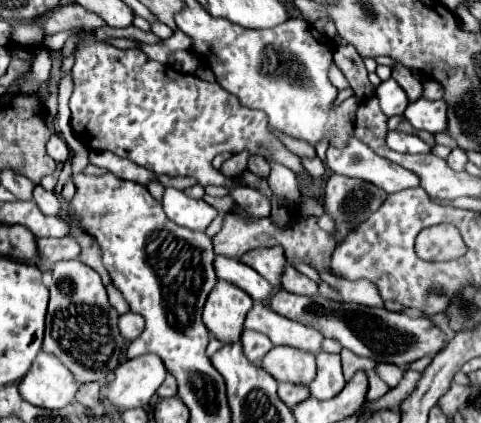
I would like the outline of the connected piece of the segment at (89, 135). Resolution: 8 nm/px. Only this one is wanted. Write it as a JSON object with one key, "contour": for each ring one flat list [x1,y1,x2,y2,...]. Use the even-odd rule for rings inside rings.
{"contour":[[86,31,86,33,82,35,82,39,78,41,78,45,76,45,74,51,76,51,76,53,74,53,74,67,72,67,74,93,72,93,72,97,70,97,70,111,72,111,72,121,70,121,70,125,72,125,74,133,76,133,76,137,78,137,88,149,92,149,92,151,112,151,112,153,116,153,118,157,130,159,130,161,134,161,136,165,146,167,146,169,150,169,150,171,154,171,154,173,158,173,158,175,168,175,168,177,178,177,178,175,180,175,180,177,196,177,196,179,200,181,200,185,204,185,204,187,206,187,206,185,230,185,230,181,228,181,222,173,214,173,212,159,214,159,218,153,224,153,224,151,250,151,252,155,254,155,254,153,256,153,256,155,262,155,262,157,266,157,266,159,272,159,272,161,276,161,276,163,280,163,280,165,292,169,292,171,296,173,296,177,298,177,300,189,302,189,302,191,308,191,308,189,310,189,312,177,310,177,310,173,304,169,302,159,300,159,296,153,288,151,288,149,284,147,284,143,268,129,268,117,264,117,264,113,260,113,260,111,256,111,256,109,248,109,248,107,240,105,240,101,238,101,234,95,230,95,226,89,222,89,218,83,208,83,208,81,202,81,202,79,198,79,198,77,194,77,194,75,188,75,188,73,184,75,184,73,176,71,172,65,160,65,160,63,156,63,156,61,150,61,140,49,116,49,116,47,104,43,104,41,98,41,96,35,94,35,94,31]]}

